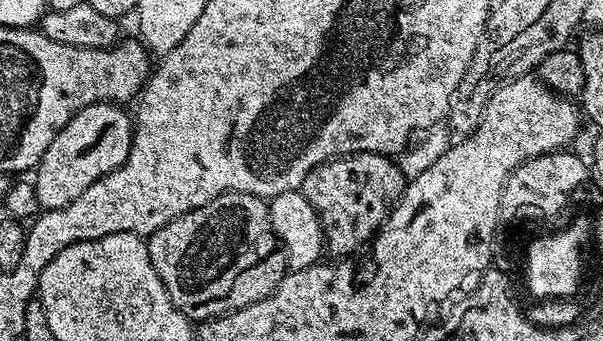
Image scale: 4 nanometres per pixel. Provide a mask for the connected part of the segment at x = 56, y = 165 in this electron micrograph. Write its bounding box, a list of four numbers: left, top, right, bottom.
[34,103,134,210]

